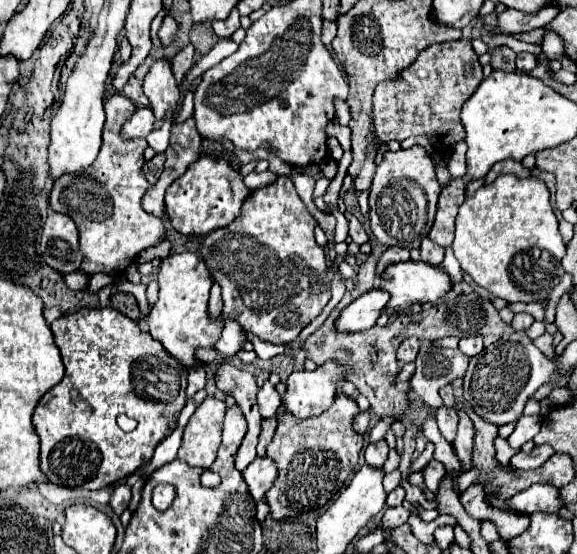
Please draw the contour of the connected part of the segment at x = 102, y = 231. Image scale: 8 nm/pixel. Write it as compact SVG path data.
M116 93L104 101L104 109L106 125L96 161L84 169L84 173L76 173L76 177L60 177L60 181L54 181L48 197L48 203L56 213L64 213L76 223L80 231L80 251L84 253L80 271L88 275L124 273L140 251L154 247L166 233L162 221L142 209L142 197L150 189L150 183L142 175L144 149L148 143L146 139L124 141L120 137L120 127L136 107L128 97Z

